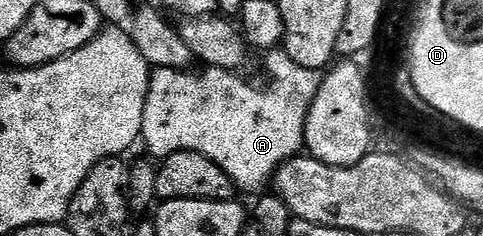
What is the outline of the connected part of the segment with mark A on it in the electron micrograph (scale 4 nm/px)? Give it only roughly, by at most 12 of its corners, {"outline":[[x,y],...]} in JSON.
{"outline":[[153,69],[153,159],[198,152],[263,191],[304,150],[321,71]]}

